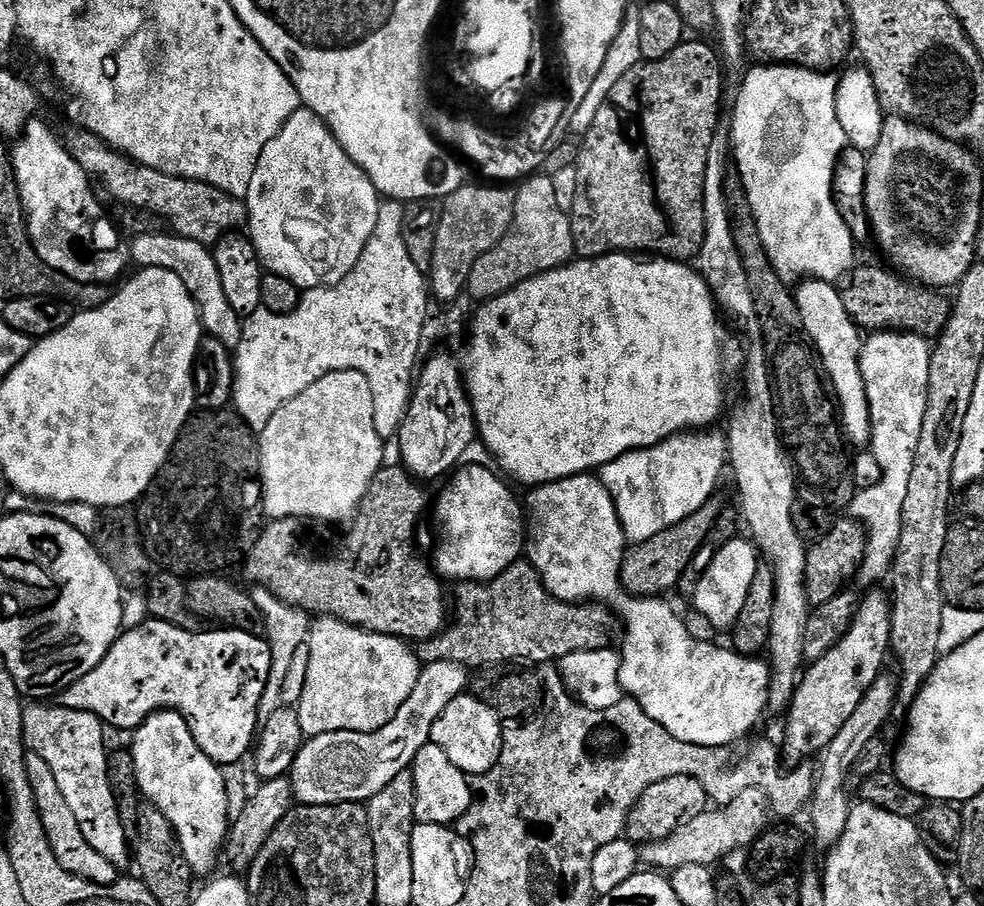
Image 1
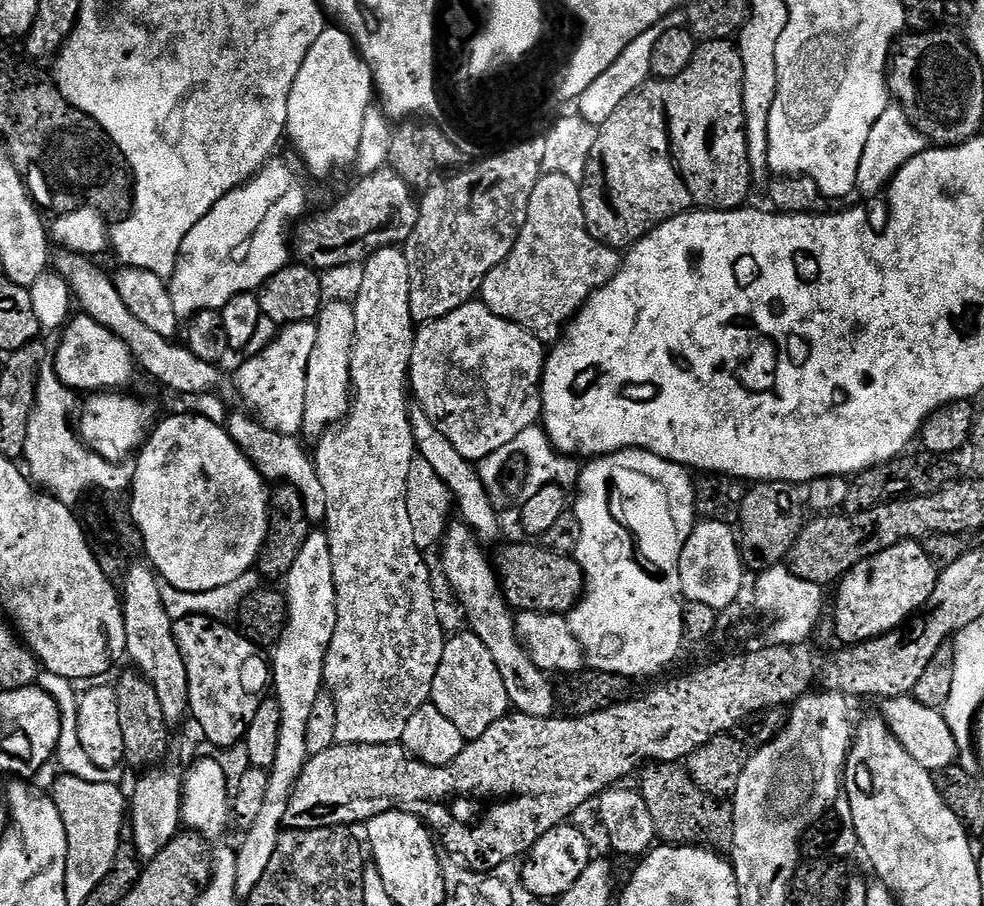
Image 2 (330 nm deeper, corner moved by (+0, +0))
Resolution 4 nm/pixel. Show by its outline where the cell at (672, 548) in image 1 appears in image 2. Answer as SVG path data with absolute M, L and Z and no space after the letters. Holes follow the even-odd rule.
M524 542L528 544L512 544L500 556L498 562L498 575L500 587L503 589L504 597L513 610L520 612L554 612L567 614L576 607L585 591L584 574L580 571L579 564L571 555L563 556L563 551L553 550L548 546L541 546L536 542Z

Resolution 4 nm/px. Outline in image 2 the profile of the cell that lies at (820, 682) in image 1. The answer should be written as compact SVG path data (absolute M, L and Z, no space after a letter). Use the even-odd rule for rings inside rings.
M904 540L882 554L858 562L854 570L839 581L836 594L836 636L847 642L875 640L901 627L913 614L919 613L936 585L938 569L926 554L923 543Z

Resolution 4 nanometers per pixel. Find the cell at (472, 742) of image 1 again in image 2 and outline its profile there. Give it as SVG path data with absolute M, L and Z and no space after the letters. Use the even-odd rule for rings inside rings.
M464 630L445 643L438 674L434 674L430 703L442 710L442 714L446 714L446 718L450 718L458 730L462 730L465 741L482 738L482 734L486 734L494 722L509 715L510 703L502 675L486 643L471 630Z

